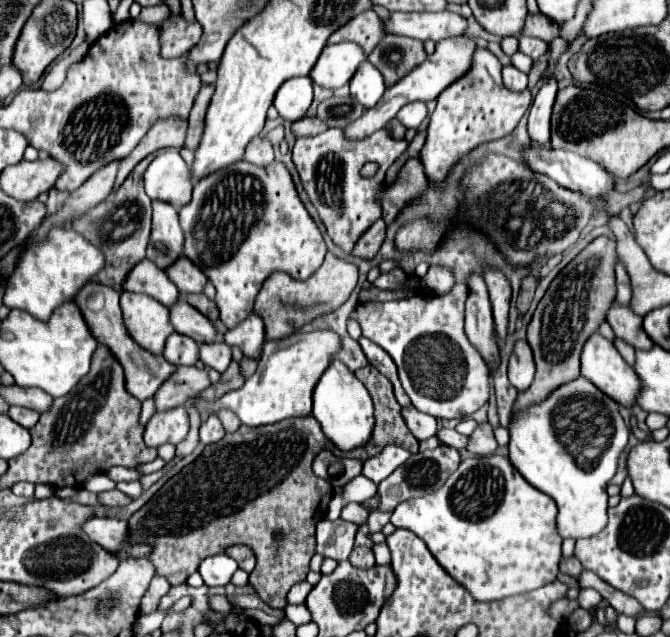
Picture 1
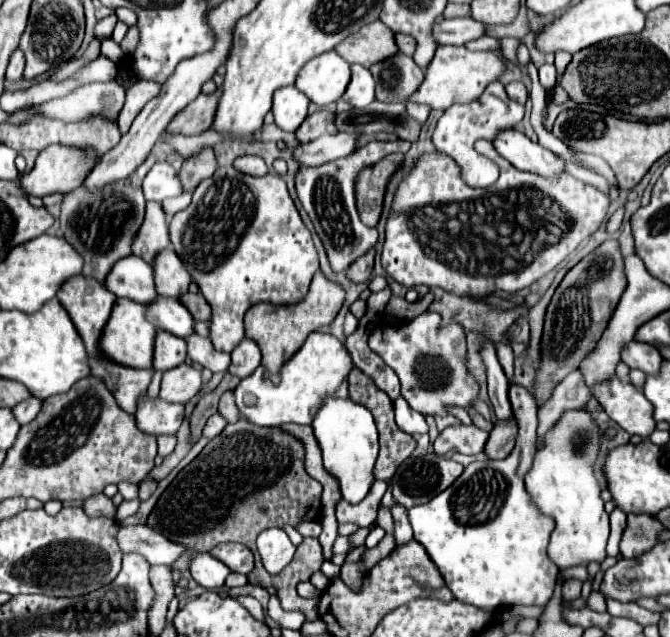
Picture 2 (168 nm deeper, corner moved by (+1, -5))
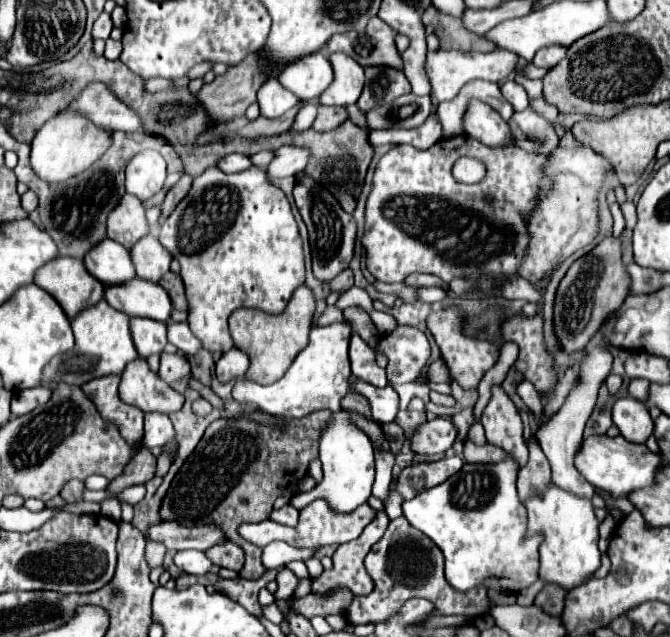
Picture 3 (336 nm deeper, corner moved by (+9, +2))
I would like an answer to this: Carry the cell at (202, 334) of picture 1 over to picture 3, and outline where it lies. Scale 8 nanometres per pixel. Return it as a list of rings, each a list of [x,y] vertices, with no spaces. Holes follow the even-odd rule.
[[[135,277],[131,283],[123,283],[123,287],[107,287],[105,299],[111,303],[111,307],[131,317],[147,317],[161,323],[167,323],[173,311],[167,291],[163,291],[161,285],[147,283],[139,277]]]

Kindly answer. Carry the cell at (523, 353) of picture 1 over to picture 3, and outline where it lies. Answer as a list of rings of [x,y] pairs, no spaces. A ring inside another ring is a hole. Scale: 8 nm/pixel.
[[[509,453],[499,463],[465,463],[461,471],[451,475],[445,483],[433,489],[425,489],[419,495],[415,495],[411,501],[403,503],[405,519],[443,551],[445,577],[453,589],[469,591],[485,585],[487,589],[519,593],[539,579],[537,547],[543,541],[543,535],[541,533],[527,535],[529,531],[527,509],[521,505],[515,487],[517,473],[519,473],[519,463]]]

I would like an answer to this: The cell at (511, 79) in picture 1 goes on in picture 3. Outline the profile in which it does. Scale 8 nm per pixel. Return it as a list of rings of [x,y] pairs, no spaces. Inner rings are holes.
[[[505,81],[501,85],[501,93],[513,105],[515,111],[523,111],[529,105],[529,99],[527,99],[525,89],[519,83],[515,83],[515,81]]]

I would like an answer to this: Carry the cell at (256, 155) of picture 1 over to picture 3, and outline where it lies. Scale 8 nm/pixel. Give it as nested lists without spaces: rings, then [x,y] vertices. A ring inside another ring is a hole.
[[[231,153],[231,155],[223,157],[223,159],[217,163],[217,167],[219,167],[221,171],[225,171],[225,173],[239,173],[239,171],[249,169],[251,165],[253,165],[251,159],[249,159],[247,155],[241,155],[241,153]]]

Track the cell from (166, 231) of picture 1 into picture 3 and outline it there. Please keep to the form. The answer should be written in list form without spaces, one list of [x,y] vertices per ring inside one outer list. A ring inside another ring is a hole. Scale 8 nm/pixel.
[[[123,195],[119,207],[107,219],[107,237],[131,249],[141,237],[149,233],[145,207],[135,195]]]

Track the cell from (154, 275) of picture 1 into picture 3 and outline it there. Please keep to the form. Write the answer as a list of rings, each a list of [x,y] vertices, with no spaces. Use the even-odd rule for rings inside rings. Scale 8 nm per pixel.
[[[105,239],[103,245],[95,247],[83,263],[87,271],[105,285],[123,285],[135,279],[135,265],[129,251],[113,239]]]

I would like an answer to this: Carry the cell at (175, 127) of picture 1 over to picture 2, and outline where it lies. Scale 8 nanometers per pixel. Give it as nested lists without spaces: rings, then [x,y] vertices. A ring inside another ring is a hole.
[[[217,88],[213,94],[199,94],[183,112],[179,112],[167,130],[171,134],[185,134],[185,136],[197,136],[211,128],[215,110],[219,104],[221,88]]]

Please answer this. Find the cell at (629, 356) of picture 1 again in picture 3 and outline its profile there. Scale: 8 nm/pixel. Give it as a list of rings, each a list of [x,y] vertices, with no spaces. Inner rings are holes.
[[[631,379],[629,381],[629,395],[639,399],[639,401],[645,401],[647,399],[647,387],[649,387],[647,379]]]

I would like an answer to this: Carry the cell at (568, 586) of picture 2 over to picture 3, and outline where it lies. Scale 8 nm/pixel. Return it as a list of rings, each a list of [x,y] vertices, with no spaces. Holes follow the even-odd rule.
[[[549,583],[545,585],[545,589],[537,595],[535,599],[535,605],[543,607],[547,613],[551,615],[561,615],[563,613],[563,607],[565,607],[565,595],[567,591],[557,585],[557,583]]]

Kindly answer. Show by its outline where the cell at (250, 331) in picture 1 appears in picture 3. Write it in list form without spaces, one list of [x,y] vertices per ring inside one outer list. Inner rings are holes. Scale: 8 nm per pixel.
[[[237,347],[223,353],[215,365],[215,373],[219,381],[235,381],[243,377],[247,369],[249,369],[249,355]]]

